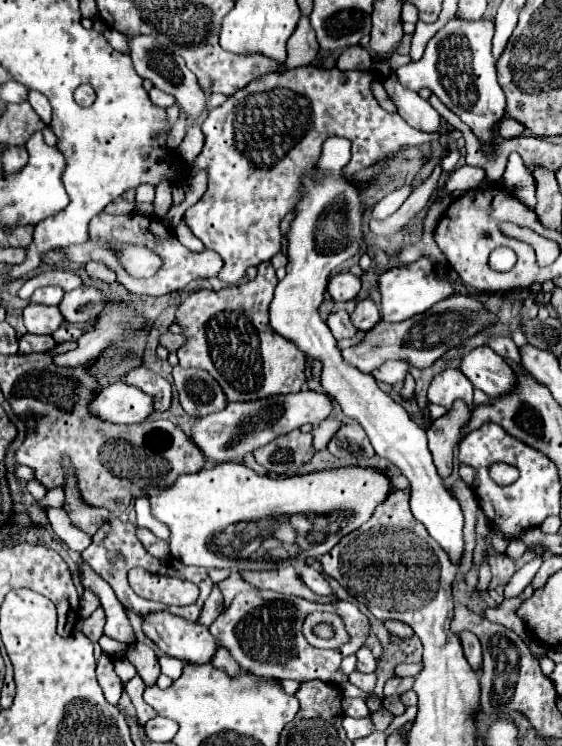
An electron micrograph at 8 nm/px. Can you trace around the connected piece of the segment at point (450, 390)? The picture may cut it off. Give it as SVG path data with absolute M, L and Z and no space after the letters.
M448 368L432 380L428 388L428 402L450 408L454 400L460 399L474 409L473 391L472 383L460 372L460 368Z

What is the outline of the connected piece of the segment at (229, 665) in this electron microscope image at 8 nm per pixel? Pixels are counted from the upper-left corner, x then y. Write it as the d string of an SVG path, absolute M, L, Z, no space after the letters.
M218 646L218 648L216 648L214 658L212 658L212 666L216 666L216 668L228 672L230 676L236 676L236 674L242 672L240 666L236 666L236 660L228 654L228 650L226 650L224 646Z

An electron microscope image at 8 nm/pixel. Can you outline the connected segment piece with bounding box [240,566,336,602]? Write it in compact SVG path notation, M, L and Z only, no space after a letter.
M294 566L288 568L278 568L278 570L242 570L240 572L242 580L260 588L260 590L274 590L274 592L282 592L282 594L292 594L304 600L314 600L314 602L334 602L334 596L316 596L312 594L302 582L300 578L296 578L296 570Z

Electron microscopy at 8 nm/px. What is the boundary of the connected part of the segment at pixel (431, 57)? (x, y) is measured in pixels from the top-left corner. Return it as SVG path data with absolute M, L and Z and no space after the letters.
M454 18L426 44L420 62L396 70L402 86L414 92L422 88L432 90L432 94L436 94L442 104L446 104L464 124L468 124L488 160L494 158L496 126L506 112L506 98L498 86L496 66L492 62L492 36L494 24L490 20L462 22Z

